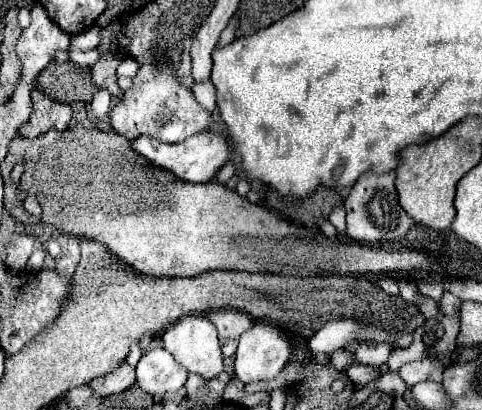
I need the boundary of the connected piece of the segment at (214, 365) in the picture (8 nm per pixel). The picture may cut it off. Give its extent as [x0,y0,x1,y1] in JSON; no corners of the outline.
[161,316,223,380]

